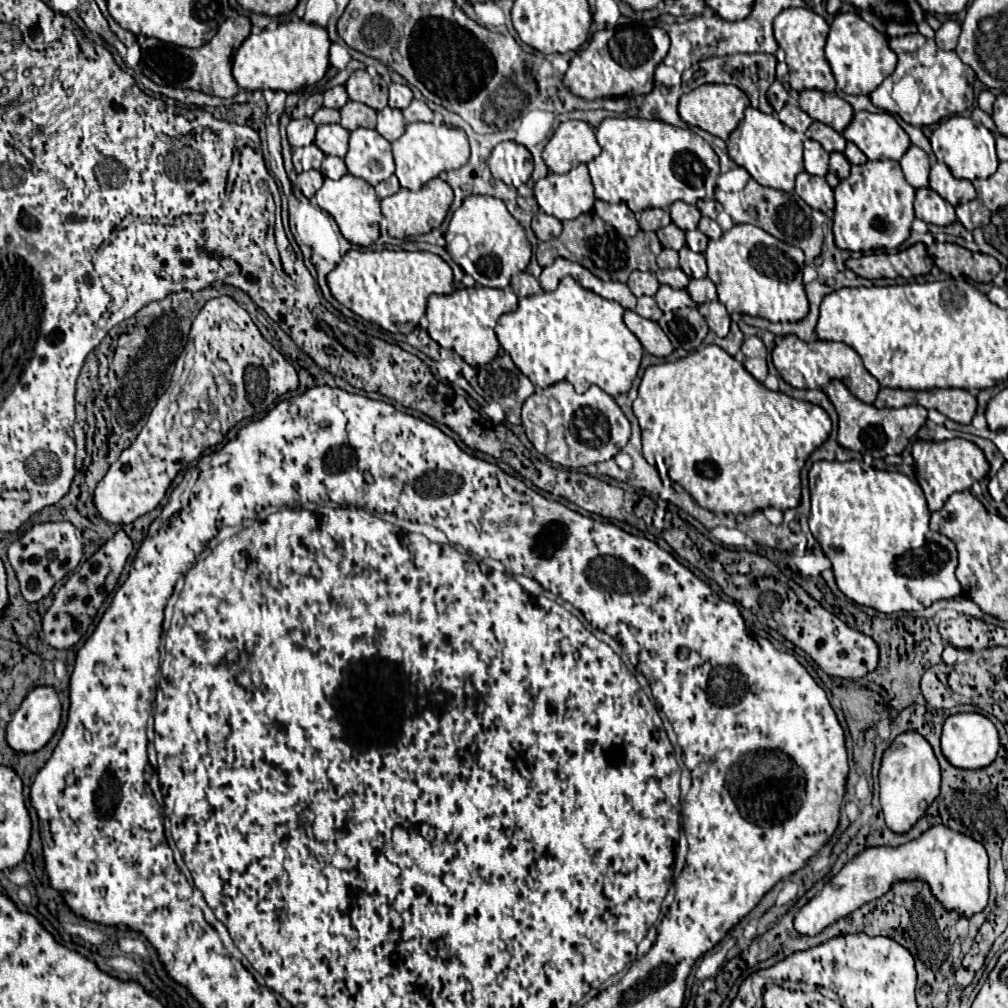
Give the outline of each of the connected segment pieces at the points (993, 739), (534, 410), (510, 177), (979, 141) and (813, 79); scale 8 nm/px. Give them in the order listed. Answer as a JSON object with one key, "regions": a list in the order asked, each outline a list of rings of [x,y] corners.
{"regions":[[[[956,713],[946,719],[942,729],[942,753],[950,765],[958,769],[982,769],[988,767],[998,753],[998,731],[990,719],[980,713]]],[[[558,381],[546,389],[538,387],[522,405],[522,425],[524,425],[524,431],[530,439],[530,443],[534,445],[534,449],[540,455],[544,455],[546,459],[550,459],[552,463],[562,465],[566,469],[578,469],[578,467],[586,467],[592,463],[608,461],[630,439],[630,421],[626,419],[622,409],[616,405],[614,397],[610,397],[608,393],[598,389],[596,385],[592,385],[586,393],[578,395],[574,391],[572,383],[568,383],[568,381]]],[[[502,141],[494,147],[488,159],[494,179],[504,181],[508,187],[518,188],[532,175],[532,155],[524,145],[514,141]]],[[[954,115],[950,119],[944,119],[934,129],[930,143],[936,159],[946,163],[952,175],[958,179],[986,179],[998,169],[999,160],[996,159],[995,137],[992,131],[988,131],[984,125],[974,123],[970,117]]],[[[807,7],[784,9],[774,19],[774,37],[778,41],[778,47],[784,49],[784,53],[786,53],[788,83],[792,89],[796,89],[796,91],[818,89],[818,91],[826,91],[826,93],[832,93],[836,89],[832,69],[824,57],[826,35],[828,35],[828,23]]]]}

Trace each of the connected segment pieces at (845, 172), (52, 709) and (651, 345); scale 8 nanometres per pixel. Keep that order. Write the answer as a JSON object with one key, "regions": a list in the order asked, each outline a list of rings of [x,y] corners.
{"regions":[[[[830,153],[830,173],[838,175],[838,179],[846,179],[850,175],[850,163],[844,153]]],[[[52,687],[32,689],[24,697],[20,707],[12,713],[12,719],[6,727],[6,743],[10,745],[10,749],[14,749],[18,753],[40,751],[52,739],[52,735],[56,733],[56,729],[60,725],[60,713],[62,713],[62,705],[60,705],[60,699],[58,699],[58,695]]],[[[626,309],[624,323],[638,337],[638,341],[642,343],[642,347],[646,349],[646,353],[650,353],[654,357],[666,357],[666,355],[672,353],[672,343],[664,335],[664,331],[660,329],[660,325],[656,321],[644,319],[638,313]]]]}

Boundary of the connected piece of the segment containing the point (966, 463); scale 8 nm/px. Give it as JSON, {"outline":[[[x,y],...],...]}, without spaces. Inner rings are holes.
{"outline":[[[948,439],[948,441],[914,441],[912,445],[912,457],[914,457],[914,469],[916,479],[926,495],[928,509],[932,513],[940,511],[946,503],[946,499],[956,491],[966,491],[972,487],[974,481],[980,481],[986,477],[990,465],[984,457],[984,453],[966,439]]]}

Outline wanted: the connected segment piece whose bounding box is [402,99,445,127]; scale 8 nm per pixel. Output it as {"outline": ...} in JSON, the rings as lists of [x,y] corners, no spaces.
{"outline":[[[414,99],[410,107],[402,111],[402,115],[404,115],[406,127],[414,122],[433,123],[436,126],[445,124],[441,114],[433,112],[424,101],[418,101],[418,99]]]}

